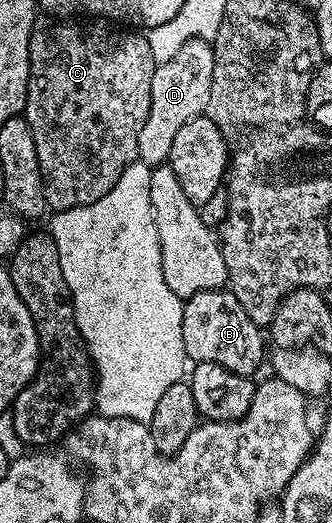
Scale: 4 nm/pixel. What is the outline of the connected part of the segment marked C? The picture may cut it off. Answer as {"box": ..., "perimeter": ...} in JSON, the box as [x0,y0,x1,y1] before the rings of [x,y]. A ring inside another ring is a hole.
{"box":[24,21,156,212],"perimeter":[[[50,21],[47,27],[35,26],[30,38],[30,76],[28,77],[28,93],[26,94],[26,110],[24,117],[28,121],[28,129],[32,129],[32,141],[36,141],[36,161],[40,161],[40,173],[44,185],[46,206],[51,212],[76,209],[80,205],[88,205],[101,195],[107,195],[116,185],[120,173],[124,173],[127,165],[138,159],[138,142],[140,129],[144,129],[144,121],[148,117],[148,109],[152,101],[152,73],[156,66],[152,57],[149,38],[134,29],[118,29],[109,31],[106,27],[85,27],[82,21]]]}

